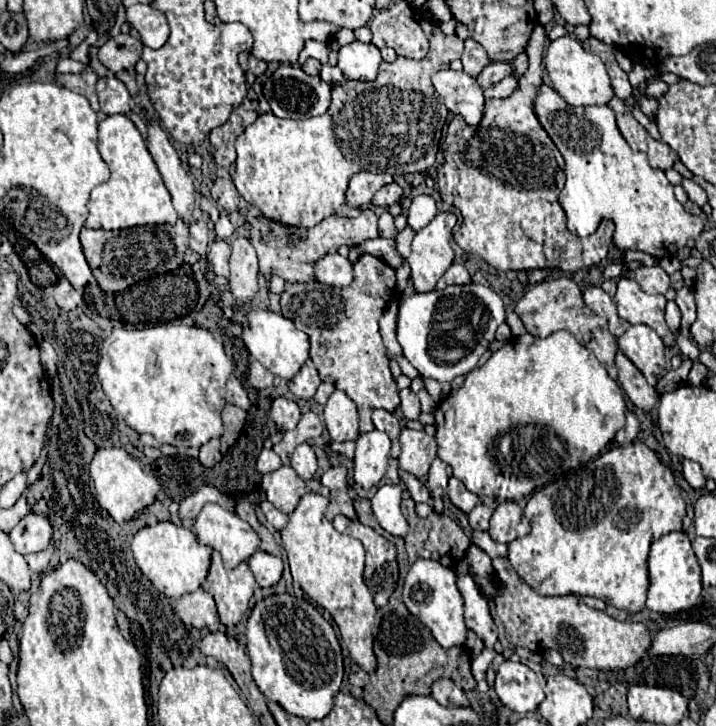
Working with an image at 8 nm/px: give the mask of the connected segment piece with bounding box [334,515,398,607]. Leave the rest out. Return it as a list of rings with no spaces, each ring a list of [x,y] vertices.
[[[344,515],[334,519],[334,527],[340,533],[346,533],[358,539],[366,549],[366,569],[364,569],[364,583],[368,585],[370,593],[374,595],[376,607],[384,607],[388,597],[396,589],[398,581],[398,563],[396,563],[396,545],[386,537],[378,535],[372,527],[350,521]]]

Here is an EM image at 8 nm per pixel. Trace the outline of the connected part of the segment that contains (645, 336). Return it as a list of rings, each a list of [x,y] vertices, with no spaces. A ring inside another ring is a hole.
[[[632,325],[620,339],[620,351],[642,371],[650,385],[656,385],[666,365],[664,343],[648,325]]]

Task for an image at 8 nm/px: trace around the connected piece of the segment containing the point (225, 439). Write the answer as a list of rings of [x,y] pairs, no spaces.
[[[226,403],[224,409],[222,409],[222,423],[224,423],[224,435],[222,435],[222,451],[226,451],[240,435],[242,427],[244,427],[244,421],[246,421],[246,411],[232,405],[232,403]]]

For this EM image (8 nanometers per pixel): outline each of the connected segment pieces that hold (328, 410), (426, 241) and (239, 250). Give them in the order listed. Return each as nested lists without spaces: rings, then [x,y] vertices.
[[[334,391],[324,407],[324,423],[332,441],[350,441],[360,435],[354,401],[344,391]]]
[[[438,213],[424,229],[414,235],[408,263],[412,267],[410,279],[418,293],[432,291],[438,279],[452,265],[454,251],[450,247],[450,241],[454,225],[454,213]]]
[[[238,235],[232,243],[230,257],[230,291],[238,305],[246,305],[258,291],[258,259],[248,237]]]

